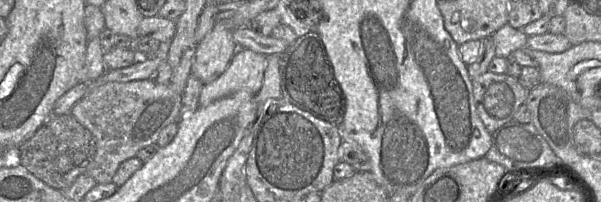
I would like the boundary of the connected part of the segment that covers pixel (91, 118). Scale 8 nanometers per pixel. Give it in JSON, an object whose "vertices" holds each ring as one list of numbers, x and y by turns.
{"vertices":[[150,79,122,83,111,82,90,89,71,110,74,118,92,133,96,141,96,153,86,173,98,184,112,183,121,163,135,157,142,148,157,144,161,131,170,123,177,122,181,106,181,93,175,91,170,84,155,84]]}

